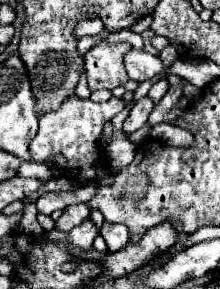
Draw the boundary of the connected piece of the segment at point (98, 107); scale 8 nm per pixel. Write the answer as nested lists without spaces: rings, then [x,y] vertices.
[[[70,97],[60,105],[58,111],[46,113],[40,117],[40,129],[34,141],[30,143],[30,155],[34,161],[46,161],[50,155],[64,155],[68,161],[66,175],[76,179],[78,183],[96,183],[96,135],[102,133],[102,127],[106,121],[110,121],[114,115],[118,115],[126,107],[124,99],[112,97],[106,103],[94,103],[90,99]]]

